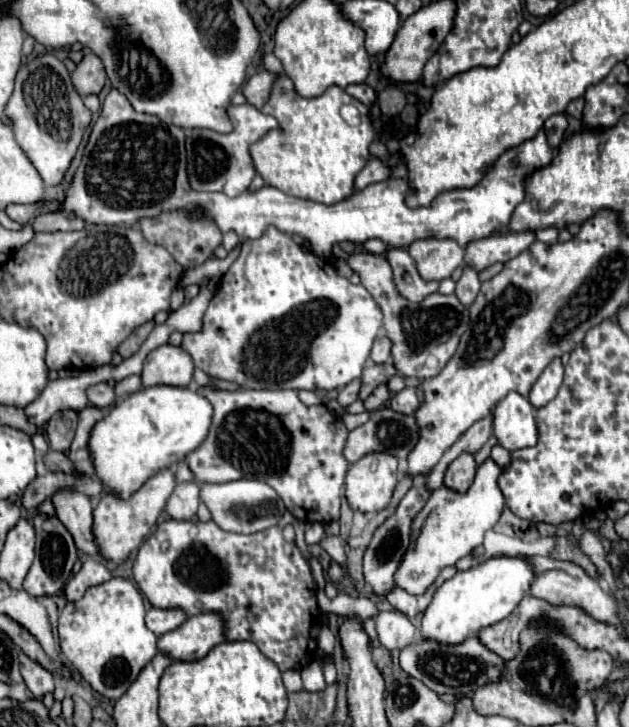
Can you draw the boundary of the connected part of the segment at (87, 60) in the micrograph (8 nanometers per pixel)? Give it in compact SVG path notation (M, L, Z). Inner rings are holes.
M87 52L83 56L83 60L77 64L75 72L71 74L73 78L73 84L77 86L77 92L81 96L87 96L87 94L99 94L101 88L105 86L105 68L103 68L103 62L99 56L95 56L93 52Z

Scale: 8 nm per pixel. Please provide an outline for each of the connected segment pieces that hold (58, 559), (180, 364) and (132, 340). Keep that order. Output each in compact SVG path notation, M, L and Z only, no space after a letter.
M37 514L33 518L33 526L37 530L37 546L35 546L35 560L29 568L29 574L23 580L23 590L33 596L45 596L45 594L55 594L59 592L65 582L71 576L71 568L77 560L77 548L75 542L69 534L69 530L63 526L61 520L57 520L57 516L47 516L47 514Z
M161 344L149 352L143 366L143 386L157 386L157 382L169 382L169 386L189 386L193 382L193 358L181 346Z
M149 322L149 324L145 324L145 326L141 326L139 330L135 330L135 332L119 346L119 354L121 354L123 358L129 358L129 356L141 346L141 342L147 338L147 334L149 334L151 328L153 328L153 322Z

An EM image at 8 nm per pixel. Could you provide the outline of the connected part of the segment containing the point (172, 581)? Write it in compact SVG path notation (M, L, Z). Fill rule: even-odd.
M167 520L143 542L133 560L133 580L145 598L157 608L181 608L189 616L199 612L221 612L227 620L227 640L249 640L273 660L281 672L301 670L317 654L317 636L321 630L321 610L317 606L317 584L311 576L309 562L293 542L283 538L283 530L273 526L251 536L221 530L209 522ZM163 544L169 544L163 550Z

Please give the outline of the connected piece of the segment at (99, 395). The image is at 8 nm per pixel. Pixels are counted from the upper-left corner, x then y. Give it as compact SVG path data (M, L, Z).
M101 382L101 384L89 388L89 402L97 408L107 408L115 402L115 392L107 382Z

